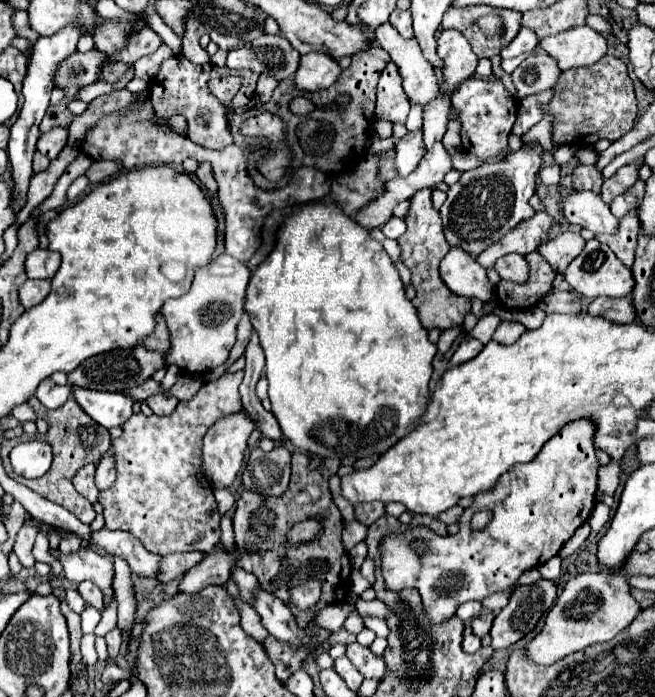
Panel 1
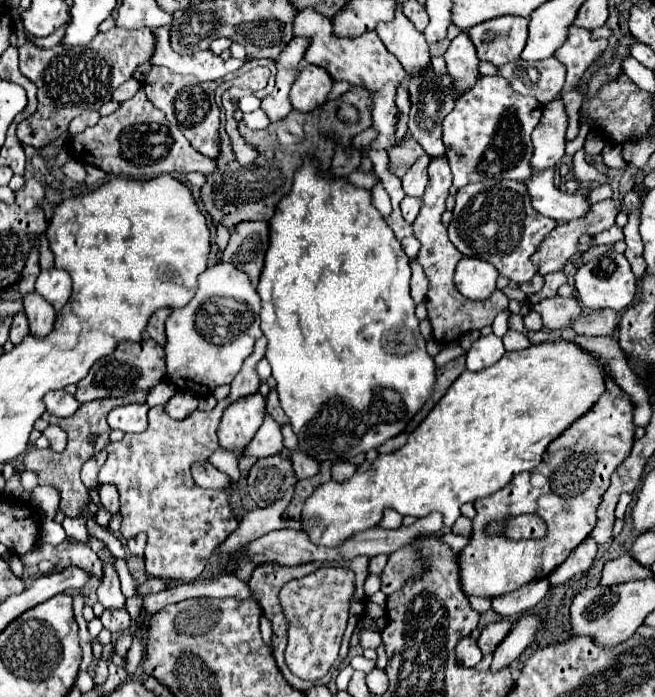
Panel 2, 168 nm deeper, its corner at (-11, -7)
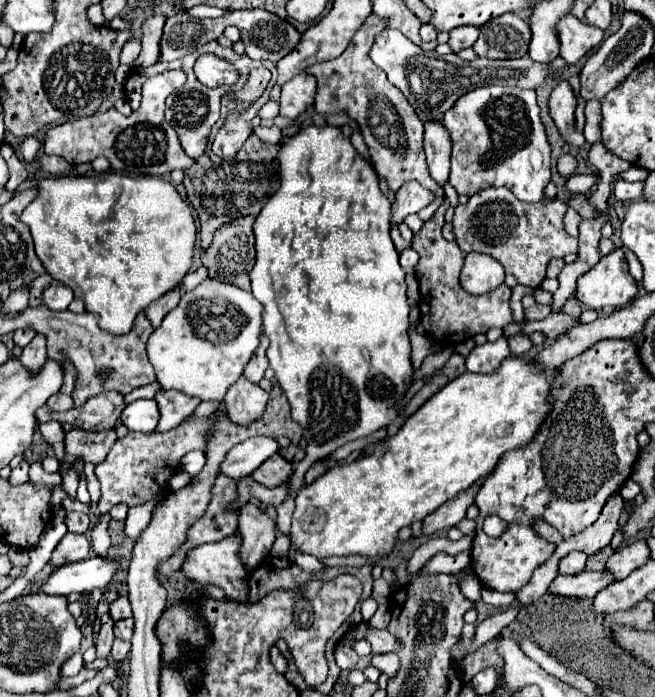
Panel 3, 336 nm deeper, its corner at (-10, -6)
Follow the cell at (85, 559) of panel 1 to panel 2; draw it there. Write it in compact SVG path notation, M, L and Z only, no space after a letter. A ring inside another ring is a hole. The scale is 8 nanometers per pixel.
M67 537L57 547L51 547L49 543L41 543L39 541L35 545L35 549L39 551L41 559L51 561L56 569L64 569L68 566L83 567L93 577L97 577L97 579L103 577L103 567L101 567L101 561L99 561L97 553L91 551L91 547L85 545L85 543L75 543L75 541L71 541Z

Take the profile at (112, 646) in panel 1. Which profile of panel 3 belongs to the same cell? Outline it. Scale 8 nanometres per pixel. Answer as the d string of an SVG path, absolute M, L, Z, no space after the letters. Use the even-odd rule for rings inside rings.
M114 640L114 646L112 646L112 662L122 662L122 660L126 660L126 656L128 656L128 652L130 652L130 642L124 642L124 640Z

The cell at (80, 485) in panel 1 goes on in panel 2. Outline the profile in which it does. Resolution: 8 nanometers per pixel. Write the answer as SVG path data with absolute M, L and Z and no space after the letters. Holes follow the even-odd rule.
M103 449L103 451L99 451L99 453L95 453L89 461L85 461L83 463L83 467L81 467L81 481L85 483L85 487L97 487L97 473L99 473L99 469L101 469L101 465L107 461L107 451Z

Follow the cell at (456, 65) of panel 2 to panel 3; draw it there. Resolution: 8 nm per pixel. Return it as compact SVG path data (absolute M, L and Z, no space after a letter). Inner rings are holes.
M464 26L464 28L454 28L450 32L450 48L452 52L460 52L464 48L472 48L474 42L478 40L478 28L476 26Z

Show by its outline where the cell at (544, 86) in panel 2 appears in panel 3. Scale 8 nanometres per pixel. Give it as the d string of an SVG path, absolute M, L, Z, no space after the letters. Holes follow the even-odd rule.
M382 30L376 36L372 46L370 58L376 66L380 66L392 84L396 84L402 94L412 104L414 112L422 122L440 122L440 118L454 108L454 100L472 92L474 88L500 84L500 86L518 86L518 88L538 88L546 78L556 74L566 66L566 62L558 56L550 64L538 64L528 56L516 60L490 60L490 58L476 58L466 62L456 54L438 56L436 52L424 52L420 46L414 46L402 32L398 30Z

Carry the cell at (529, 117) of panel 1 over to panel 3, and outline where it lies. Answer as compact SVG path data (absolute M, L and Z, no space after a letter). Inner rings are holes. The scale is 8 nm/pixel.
M568 14L558 22L558 38L560 56L566 60L566 64L576 64L582 56L600 46L600 42L604 40L604 32Z

